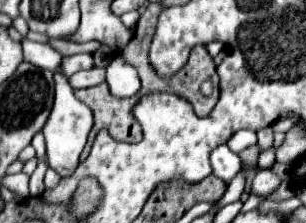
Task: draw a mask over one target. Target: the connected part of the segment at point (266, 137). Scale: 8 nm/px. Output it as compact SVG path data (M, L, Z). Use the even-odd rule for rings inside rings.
M267 126L267 128L259 130L259 132L257 132L257 136L259 136L257 146L259 146L259 150L261 150L261 152L265 152L265 150L269 150L269 148L273 146L273 130L271 130L271 126Z

